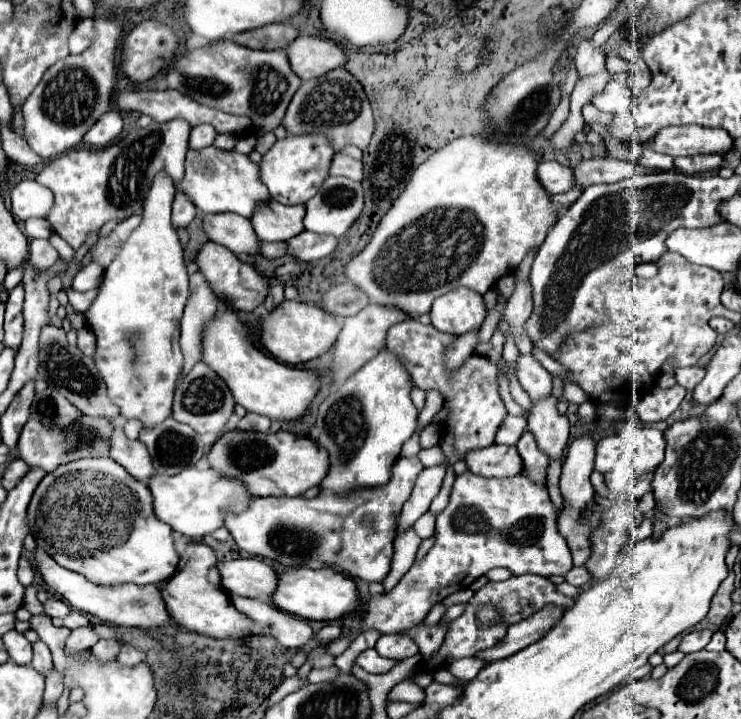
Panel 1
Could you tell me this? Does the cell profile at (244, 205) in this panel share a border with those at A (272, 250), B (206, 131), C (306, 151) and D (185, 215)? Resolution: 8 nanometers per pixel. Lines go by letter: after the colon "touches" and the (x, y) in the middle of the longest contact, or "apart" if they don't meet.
A: apart
B: touches (201, 148)
C: touches (262, 183)
D: touches (189, 199)

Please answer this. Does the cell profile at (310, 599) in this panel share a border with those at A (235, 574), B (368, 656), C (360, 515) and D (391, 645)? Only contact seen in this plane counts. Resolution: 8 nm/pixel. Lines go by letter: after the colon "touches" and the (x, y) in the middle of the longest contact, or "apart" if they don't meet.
A: touches (277, 586)
B: apart
C: touches (339, 570)
D: apart

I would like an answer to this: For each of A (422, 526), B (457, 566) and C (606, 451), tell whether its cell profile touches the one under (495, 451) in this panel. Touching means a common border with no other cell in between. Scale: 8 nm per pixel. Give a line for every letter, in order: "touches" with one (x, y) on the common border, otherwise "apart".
A: apart
B: touches (495, 477)
C: apart

